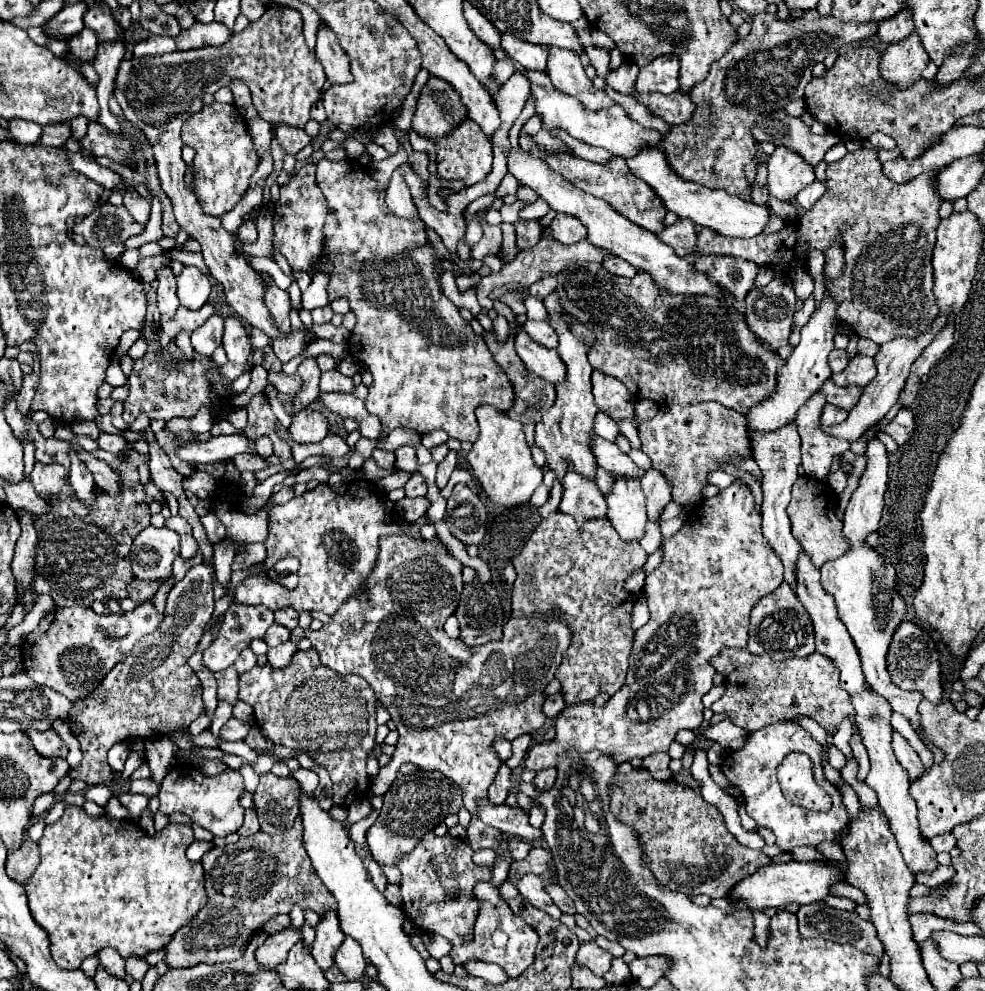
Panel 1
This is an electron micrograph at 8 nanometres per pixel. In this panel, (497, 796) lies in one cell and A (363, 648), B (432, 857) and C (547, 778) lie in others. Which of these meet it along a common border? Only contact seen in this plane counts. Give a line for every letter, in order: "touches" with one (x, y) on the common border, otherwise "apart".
A: touches (492, 780)
B: apart
C: apart

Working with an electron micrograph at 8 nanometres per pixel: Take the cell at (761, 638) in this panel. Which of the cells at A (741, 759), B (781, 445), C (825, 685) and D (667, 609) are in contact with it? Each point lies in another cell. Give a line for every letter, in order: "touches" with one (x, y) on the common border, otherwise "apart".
A: apart
B: touches (789, 586)
C: touches (777, 660)
D: touches (751, 611)

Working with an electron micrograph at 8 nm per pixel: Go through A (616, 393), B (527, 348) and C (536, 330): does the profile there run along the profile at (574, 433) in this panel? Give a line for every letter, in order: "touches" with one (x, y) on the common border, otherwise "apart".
A: touches (591, 390)
B: touches (564, 365)
C: touches (555, 332)

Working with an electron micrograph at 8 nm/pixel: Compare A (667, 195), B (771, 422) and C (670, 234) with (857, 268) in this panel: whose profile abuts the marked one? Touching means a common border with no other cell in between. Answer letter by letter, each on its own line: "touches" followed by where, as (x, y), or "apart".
A: touches (727, 235)
B: touches (838, 306)
C: touches (696, 240)

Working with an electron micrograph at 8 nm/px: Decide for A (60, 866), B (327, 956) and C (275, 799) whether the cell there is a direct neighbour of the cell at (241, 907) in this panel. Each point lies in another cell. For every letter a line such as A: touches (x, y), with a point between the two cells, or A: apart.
A: touches (199, 909)
B: touches (326, 910)
C: touches (283, 831)

